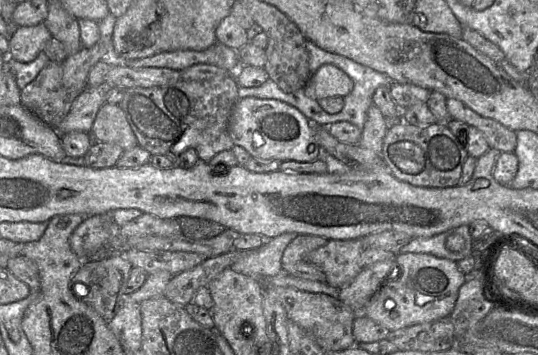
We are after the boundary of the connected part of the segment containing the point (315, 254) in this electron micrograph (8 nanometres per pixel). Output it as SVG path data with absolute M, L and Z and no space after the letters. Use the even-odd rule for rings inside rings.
M361 239L329 240L326 245L310 252L306 260L321 268L326 275L326 283L339 290L361 272L361 255L363 251Z

